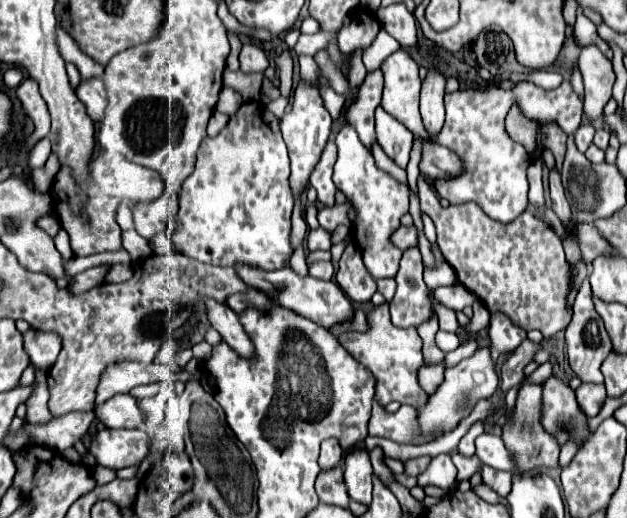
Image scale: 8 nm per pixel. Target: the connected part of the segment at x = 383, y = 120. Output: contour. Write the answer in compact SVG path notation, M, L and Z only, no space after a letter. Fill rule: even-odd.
M379 106L375 110L375 132L377 142L381 144L385 154L393 158L401 168L405 168L413 144L413 134L409 132L409 128L405 128L405 124L401 124L397 118L393 118Z

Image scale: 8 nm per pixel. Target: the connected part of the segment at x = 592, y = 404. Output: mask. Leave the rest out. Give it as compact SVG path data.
M581 384L575 390L575 394L577 394L577 402L579 402L583 414L589 418L593 418L601 412L605 398L607 398L605 386L601 386L601 384Z

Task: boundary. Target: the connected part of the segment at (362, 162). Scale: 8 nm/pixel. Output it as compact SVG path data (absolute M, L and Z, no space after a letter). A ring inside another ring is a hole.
M347 124L341 128L341 132L337 134L337 148L339 156L335 162L333 182L357 208L353 238L355 244L361 248L363 262L375 280L395 276L399 272L399 260L403 252L389 244L389 236L393 230L399 228L399 218L409 212L409 186L395 180L391 174L375 164L371 150L359 140L353 126Z

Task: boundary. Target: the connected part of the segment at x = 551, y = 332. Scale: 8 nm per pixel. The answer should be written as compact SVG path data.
M419 176L421 210L435 222L439 250L455 268L457 280L475 292L491 312L509 316L523 330L539 330L551 342L571 320L571 310L565 308L569 264L565 264L565 252L555 230L527 210L513 222L503 224L485 216L477 204L443 208L435 194L429 180Z

